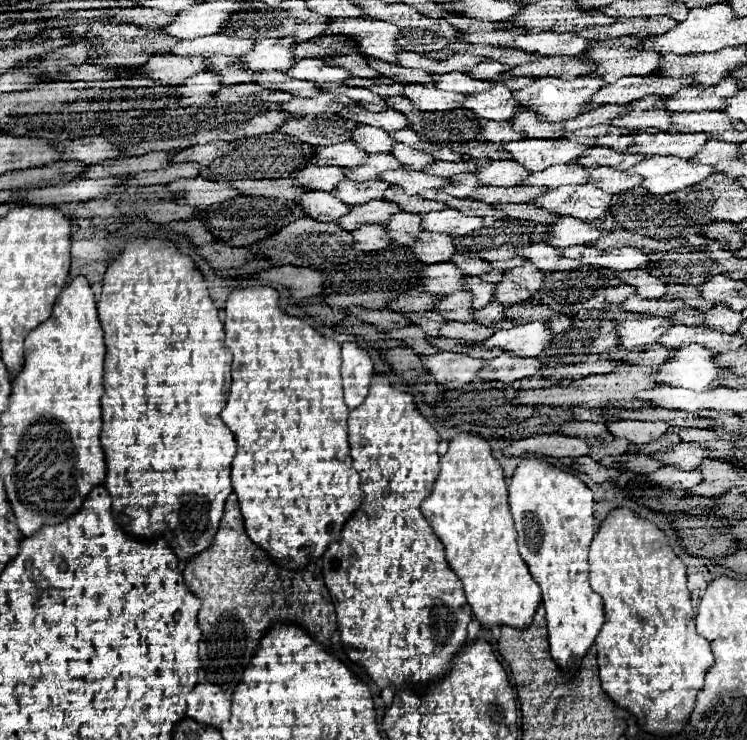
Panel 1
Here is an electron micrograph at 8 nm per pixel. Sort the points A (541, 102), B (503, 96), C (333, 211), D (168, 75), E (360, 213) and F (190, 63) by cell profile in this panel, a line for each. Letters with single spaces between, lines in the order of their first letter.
A
B
C
D F
E

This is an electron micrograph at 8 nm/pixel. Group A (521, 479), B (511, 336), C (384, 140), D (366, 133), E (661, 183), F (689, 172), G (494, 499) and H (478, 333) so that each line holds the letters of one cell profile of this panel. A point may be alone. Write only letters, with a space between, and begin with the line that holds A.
A
B
C D
E F
G
H

